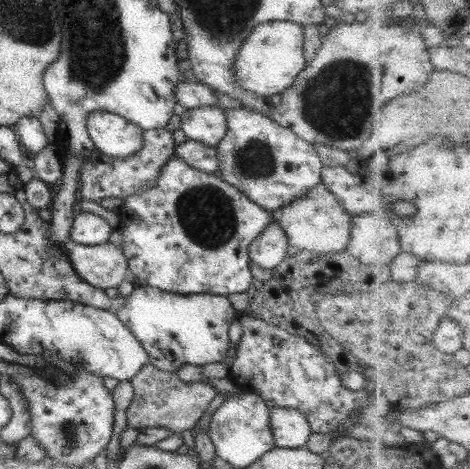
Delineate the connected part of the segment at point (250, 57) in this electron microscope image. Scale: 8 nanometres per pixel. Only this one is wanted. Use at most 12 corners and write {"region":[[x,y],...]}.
{"region":[[255,25],[233,60],[243,91],[268,100],[307,65],[303,26]]}

